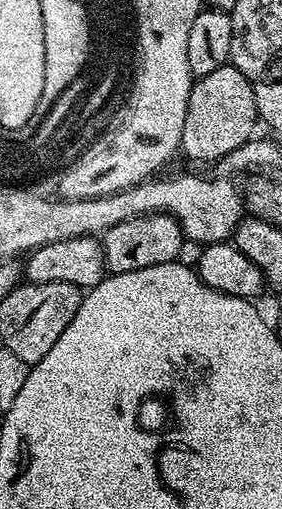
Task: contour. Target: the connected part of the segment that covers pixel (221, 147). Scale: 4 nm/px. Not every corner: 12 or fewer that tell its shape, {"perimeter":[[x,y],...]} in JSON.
{"perimeter":[[226,65],[194,82],[179,151],[216,164],[254,138],[255,93]]}

